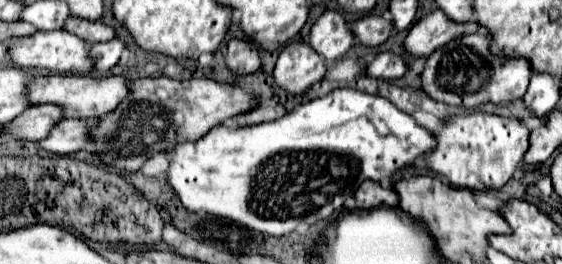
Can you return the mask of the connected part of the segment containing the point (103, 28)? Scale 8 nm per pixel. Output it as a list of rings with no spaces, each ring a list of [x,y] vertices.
[[[70,16],[70,22],[66,22],[66,30],[68,32],[74,32],[76,36],[82,36],[82,40],[90,40],[92,44],[94,42],[106,42],[106,40],[112,40],[116,36],[114,28],[96,20],[84,20],[84,18],[76,18],[76,16]]]

